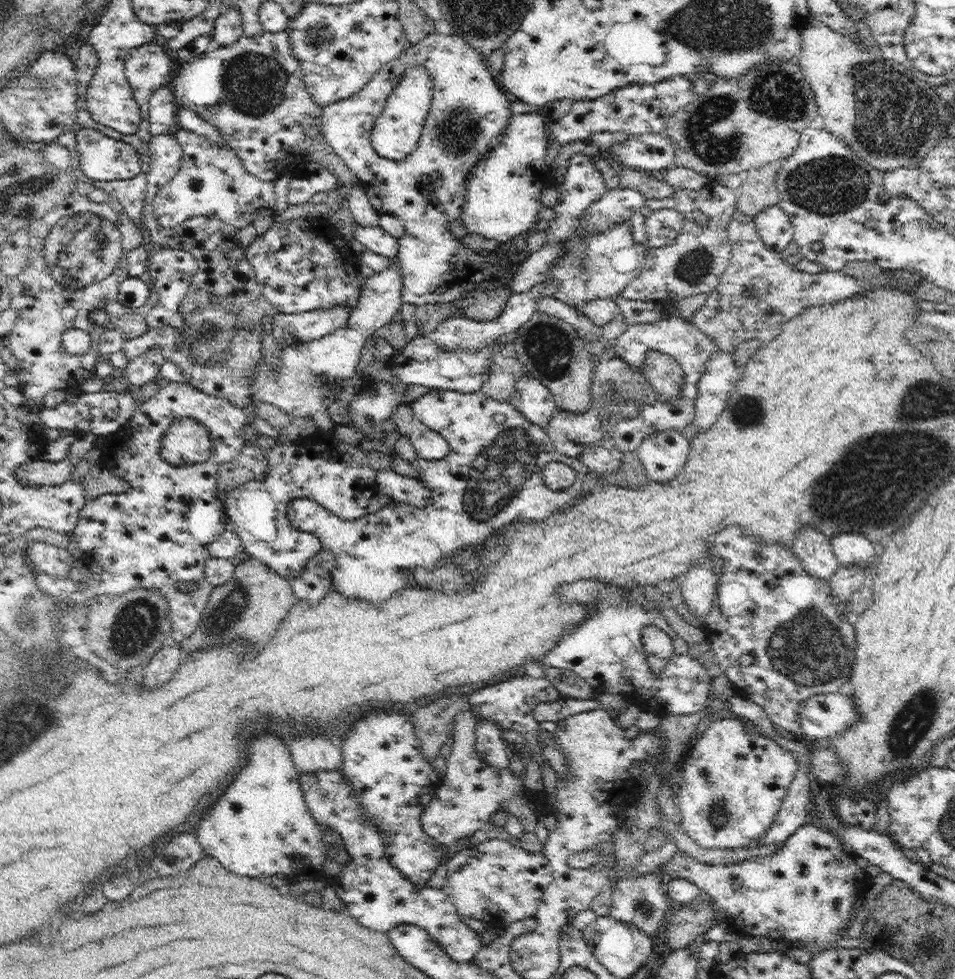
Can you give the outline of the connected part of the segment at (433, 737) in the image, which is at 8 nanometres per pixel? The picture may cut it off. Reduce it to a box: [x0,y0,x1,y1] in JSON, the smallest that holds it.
[414,696,462,763]

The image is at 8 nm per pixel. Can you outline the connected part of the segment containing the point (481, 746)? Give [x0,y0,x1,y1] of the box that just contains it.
[476,719,512,769]

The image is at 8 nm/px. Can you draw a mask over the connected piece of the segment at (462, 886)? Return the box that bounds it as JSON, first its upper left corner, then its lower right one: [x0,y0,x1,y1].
[443,839,553,928]

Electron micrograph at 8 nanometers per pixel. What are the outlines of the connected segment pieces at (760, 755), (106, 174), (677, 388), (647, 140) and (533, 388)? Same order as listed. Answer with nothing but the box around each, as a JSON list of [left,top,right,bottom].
[[677,718,797,849],[75,128,140,182],[641,350,685,402],[609,132,676,171],[509,373,558,430]]

